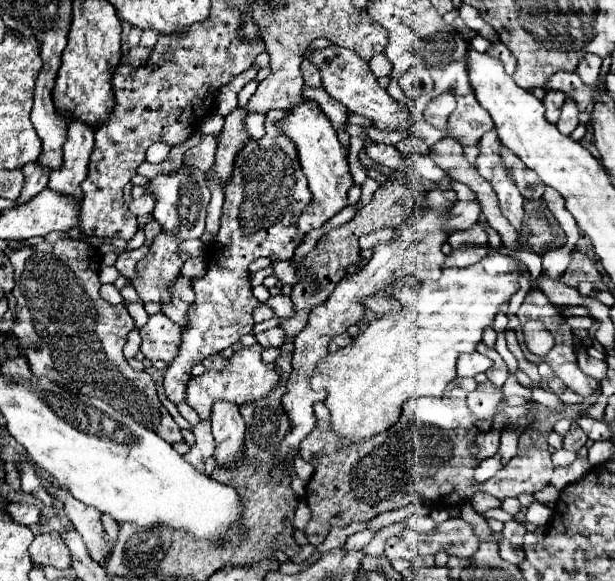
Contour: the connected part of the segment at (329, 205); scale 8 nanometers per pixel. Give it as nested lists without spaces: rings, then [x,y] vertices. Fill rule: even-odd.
[[[305,101],[293,107],[291,115],[285,121],[281,121],[281,129],[285,131],[285,135],[289,135],[289,139],[297,143],[299,161],[307,177],[309,191],[313,195],[311,203],[299,215],[299,223],[297,223],[297,233],[305,235],[313,229],[323,227],[333,215],[337,215],[343,207],[347,207],[347,191],[353,185],[353,177],[347,161],[347,149],[339,143],[331,121],[321,113],[317,103],[313,101]]]

